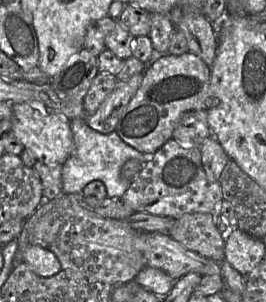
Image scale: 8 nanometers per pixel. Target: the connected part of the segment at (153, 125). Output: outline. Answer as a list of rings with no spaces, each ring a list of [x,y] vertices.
[[[190,51],[182,55],[160,54],[155,52],[144,71],[142,83],[125,108],[116,127],[121,139],[131,147],[142,153],[154,154],[168,140],[172,138],[174,128],[183,115],[194,110],[207,110],[206,100],[211,97],[210,67],[197,55]]]

